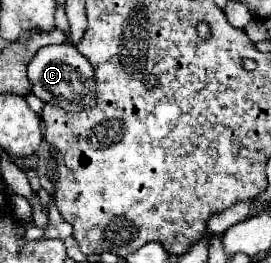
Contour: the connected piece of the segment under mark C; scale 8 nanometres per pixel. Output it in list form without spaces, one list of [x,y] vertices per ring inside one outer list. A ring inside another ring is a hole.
[[[72,44],[44,46],[28,64],[28,78],[32,82],[32,92],[44,102],[52,102],[68,112],[80,112],[84,108],[96,106],[96,76],[92,64],[76,50]]]

